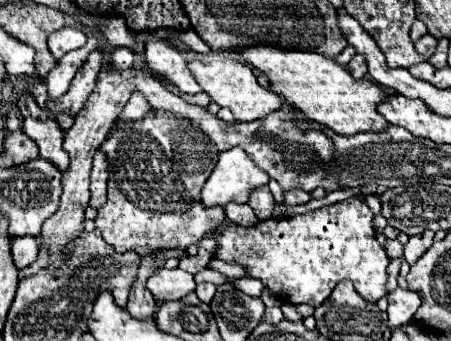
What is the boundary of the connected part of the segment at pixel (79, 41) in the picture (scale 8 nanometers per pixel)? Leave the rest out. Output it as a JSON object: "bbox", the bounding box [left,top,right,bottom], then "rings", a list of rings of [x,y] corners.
{"bbox":[48,27,86,59],"rings":[[[62,27],[48,37],[48,49],[54,59],[60,59],[64,53],[80,49],[86,43],[86,35],[76,27]]]}

